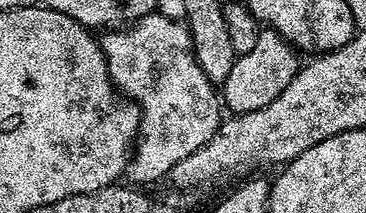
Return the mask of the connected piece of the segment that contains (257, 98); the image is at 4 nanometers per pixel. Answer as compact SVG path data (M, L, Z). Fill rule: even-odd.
M273 30L259 31L256 46L250 53L238 56L231 73L228 74L224 85L225 107L234 108L230 110L241 114L268 106L268 102L272 102L272 98L276 98L298 72L300 59L298 60L297 54L299 55L290 41L285 40L280 33Z

